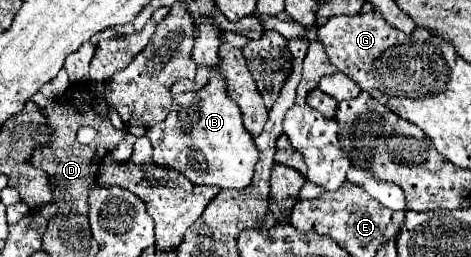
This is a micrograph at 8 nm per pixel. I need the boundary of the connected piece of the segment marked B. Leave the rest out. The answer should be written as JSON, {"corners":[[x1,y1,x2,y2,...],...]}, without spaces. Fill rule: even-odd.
{"corners":[[211,20,199,24,197,30,199,36,195,38,192,58,198,66,209,67,211,82,197,92,175,95,171,110,163,122,147,130,153,144,153,160,159,166,175,168,193,184,243,190,253,180,259,150,255,148,253,136,243,128,239,106,227,96,227,84,217,68,221,30,217,30]]}

